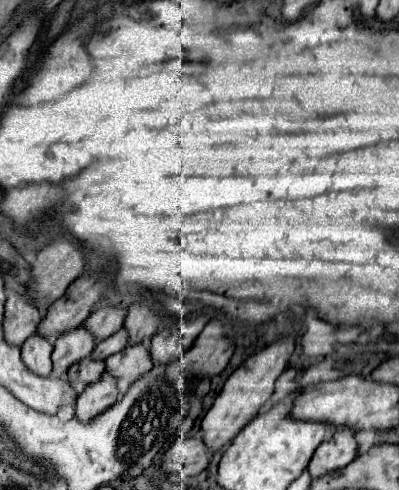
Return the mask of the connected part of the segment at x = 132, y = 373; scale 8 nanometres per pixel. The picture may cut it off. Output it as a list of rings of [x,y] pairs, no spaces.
[[[140,342],[134,346],[126,346],[124,350],[112,354],[106,360],[106,370],[112,372],[116,378],[126,378],[130,382],[138,380],[144,372],[152,370],[152,356],[150,356],[150,344]]]

